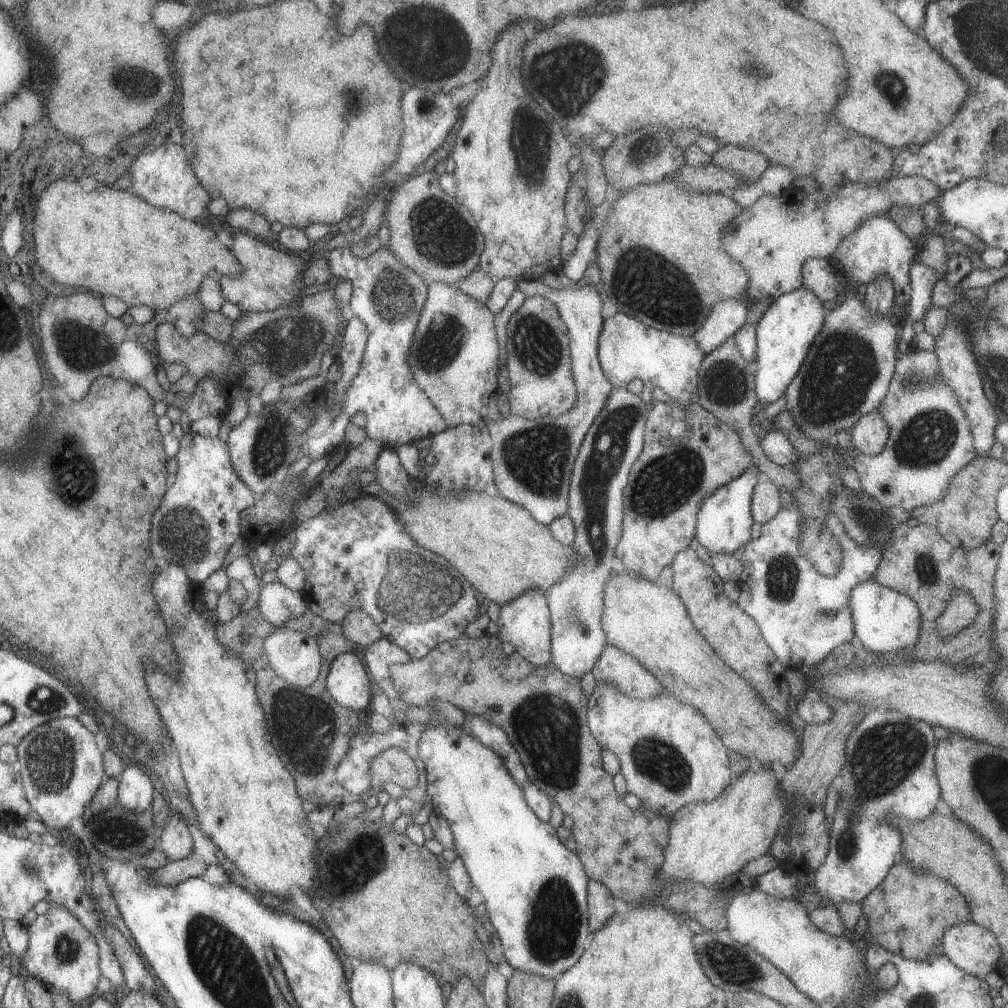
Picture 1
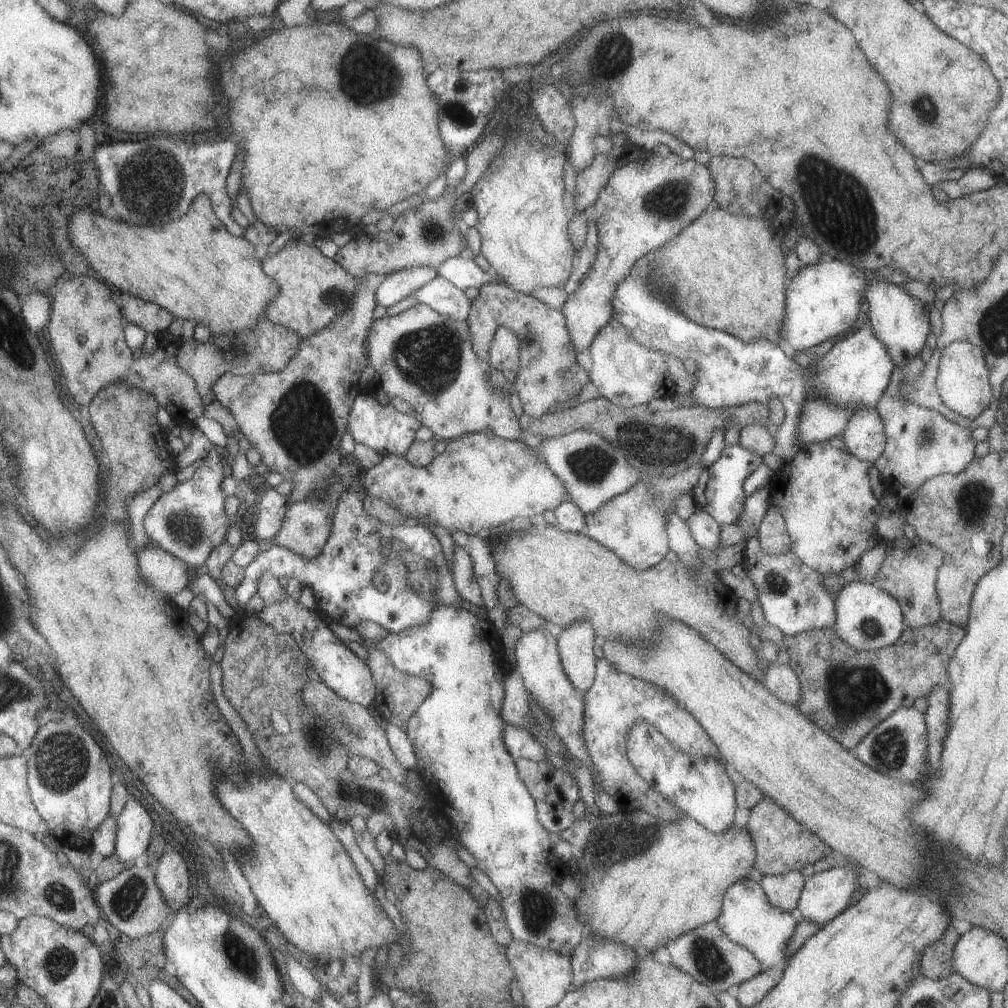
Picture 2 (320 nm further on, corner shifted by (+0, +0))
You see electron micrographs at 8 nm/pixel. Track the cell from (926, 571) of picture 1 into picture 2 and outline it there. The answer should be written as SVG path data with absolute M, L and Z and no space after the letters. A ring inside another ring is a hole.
M899 534L886 546L885 560L877 573L875 584L898 602L906 627L924 627L941 618L936 574L942 561L942 552L937 547L921 542L917 537L909 540Z

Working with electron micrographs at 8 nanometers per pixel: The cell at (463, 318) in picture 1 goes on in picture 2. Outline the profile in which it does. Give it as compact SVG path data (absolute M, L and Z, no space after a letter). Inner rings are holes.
M418 303L394 316L389 315L373 320L366 339L368 364L375 372L373 386L385 392L389 398L400 398L413 406L420 424L429 428L437 440L447 442L465 434L488 429L491 429L492 434L497 438L511 441L519 441L521 438L518 416L509 407L511 386L515 383L520 368L520 342L510 328L501 325L494 330L494 338L488 350L489 359L485 366L479 363L477 366L466 322L456 321L435 312L425 303ZM492 368L502 372L506 380L504 389L493 389L487 383L485 376Z

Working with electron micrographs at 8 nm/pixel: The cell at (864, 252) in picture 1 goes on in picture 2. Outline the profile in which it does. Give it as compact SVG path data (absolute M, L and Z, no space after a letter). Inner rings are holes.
M877 271L865 272L870 280L864 296L869 306L868 324L872 328L873 336L885 346L894 366L901 367L910 359L919 356L921 348L925 346L925 338L931 330L927 319L929 306L909 296L900 285L879 279Z

